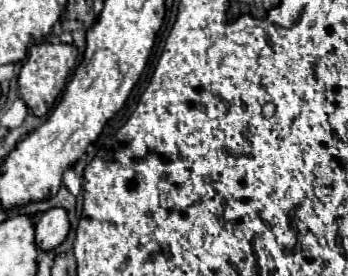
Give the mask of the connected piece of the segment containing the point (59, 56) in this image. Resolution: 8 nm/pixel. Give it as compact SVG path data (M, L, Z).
M40 42L30 48L30 54L18 76L18 86L20 86L18 90L32 114L46 116L50 112L50 108L54 108L58 96L62 94L62 90L66 86L66 80L68 80L72 68L76 66L76 58L78 58L78 50L74 44Z

